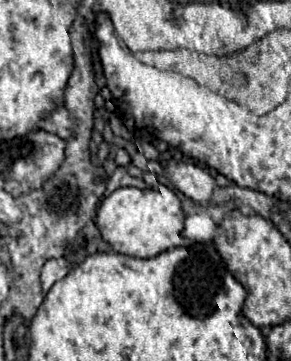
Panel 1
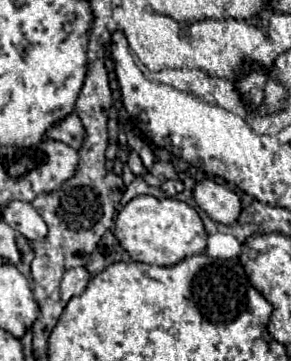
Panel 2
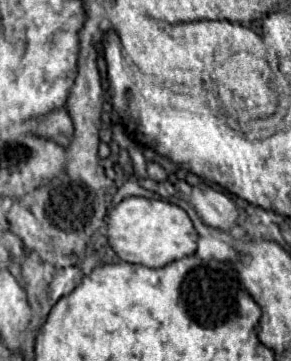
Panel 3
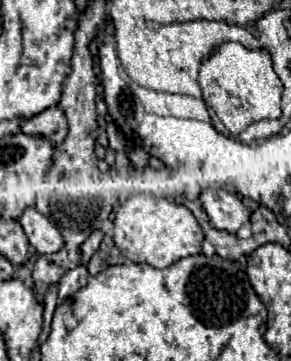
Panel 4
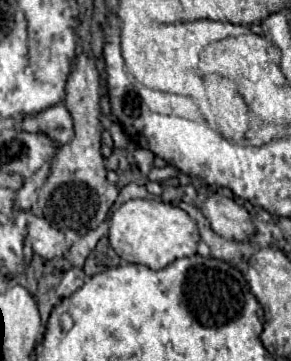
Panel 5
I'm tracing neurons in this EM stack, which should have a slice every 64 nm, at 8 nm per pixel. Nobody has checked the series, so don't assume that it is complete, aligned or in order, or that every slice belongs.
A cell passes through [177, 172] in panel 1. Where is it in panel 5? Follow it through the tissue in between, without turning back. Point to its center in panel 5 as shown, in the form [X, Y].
[232, 223]

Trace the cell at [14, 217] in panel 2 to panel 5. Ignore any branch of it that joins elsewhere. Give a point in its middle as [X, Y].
[50, 243]

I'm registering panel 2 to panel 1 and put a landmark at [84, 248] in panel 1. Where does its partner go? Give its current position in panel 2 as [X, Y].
[102, 257]

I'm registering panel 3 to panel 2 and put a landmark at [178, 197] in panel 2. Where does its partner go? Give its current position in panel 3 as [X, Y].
[168, 198]

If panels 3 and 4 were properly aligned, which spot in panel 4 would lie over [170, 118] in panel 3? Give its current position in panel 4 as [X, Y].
[165, 119]

